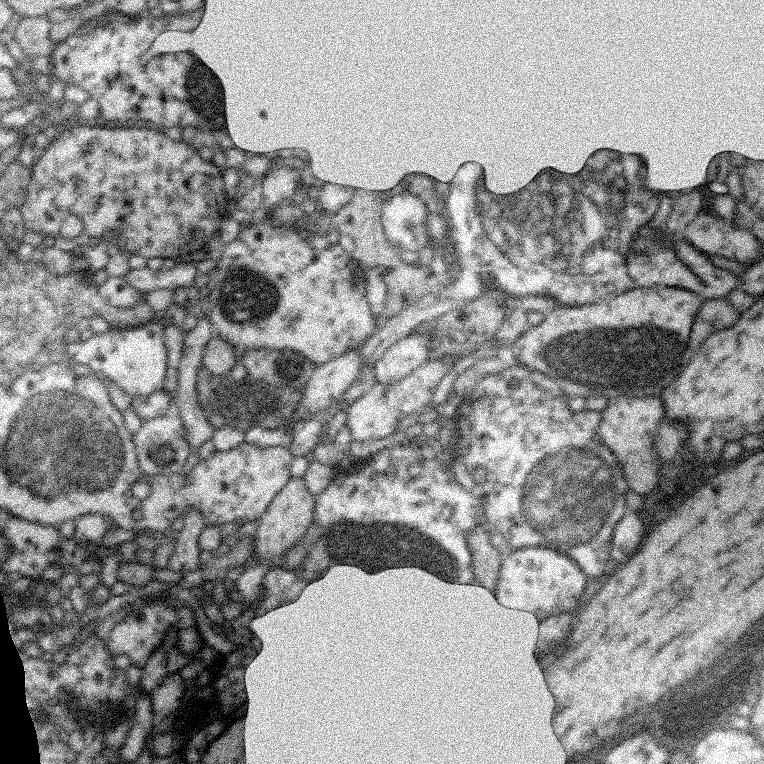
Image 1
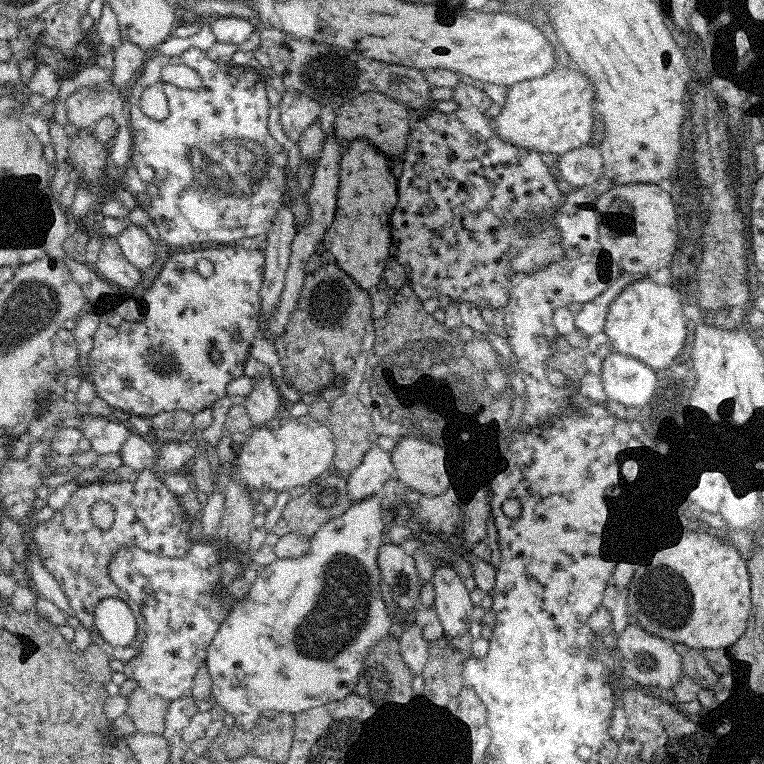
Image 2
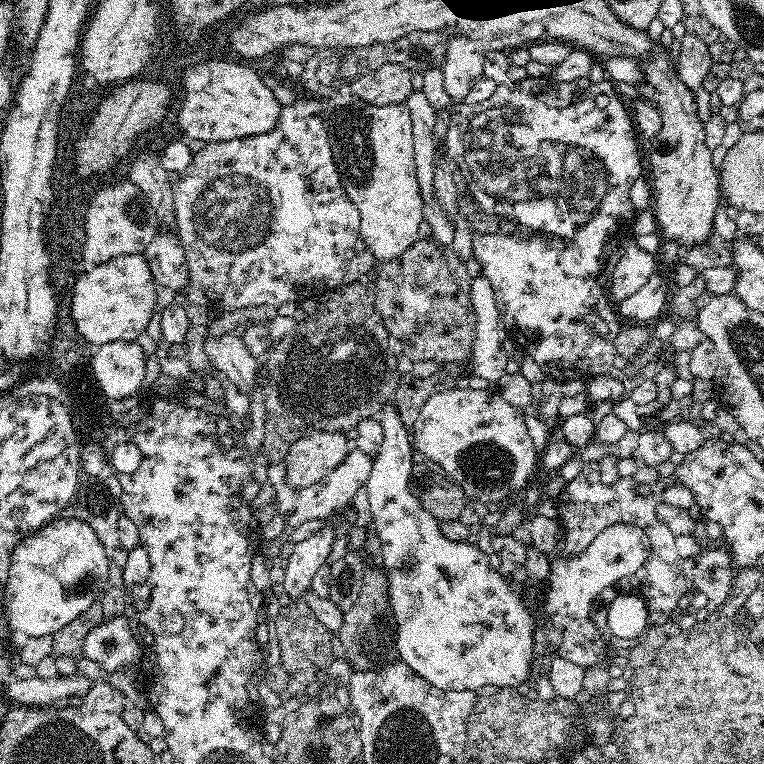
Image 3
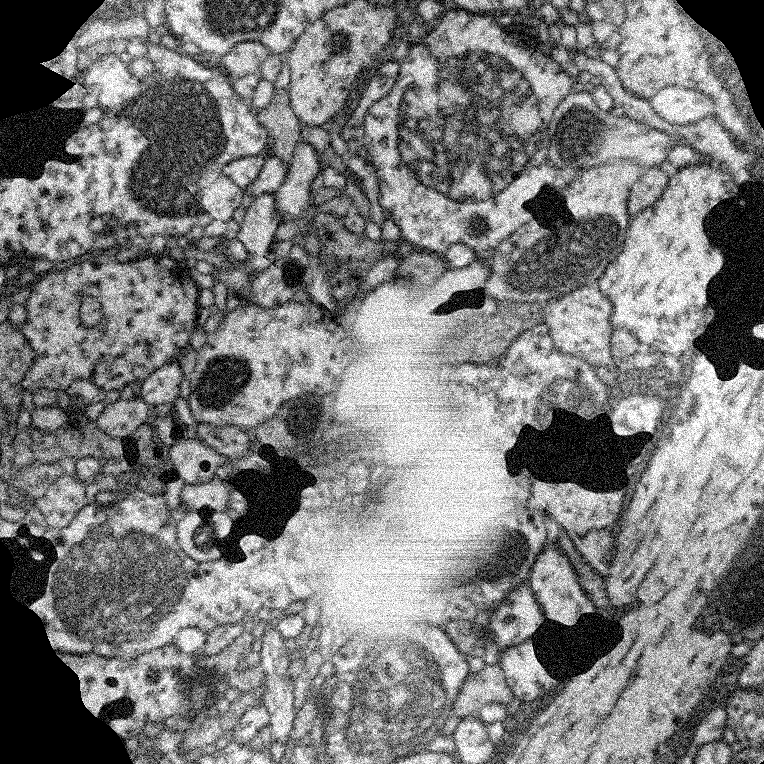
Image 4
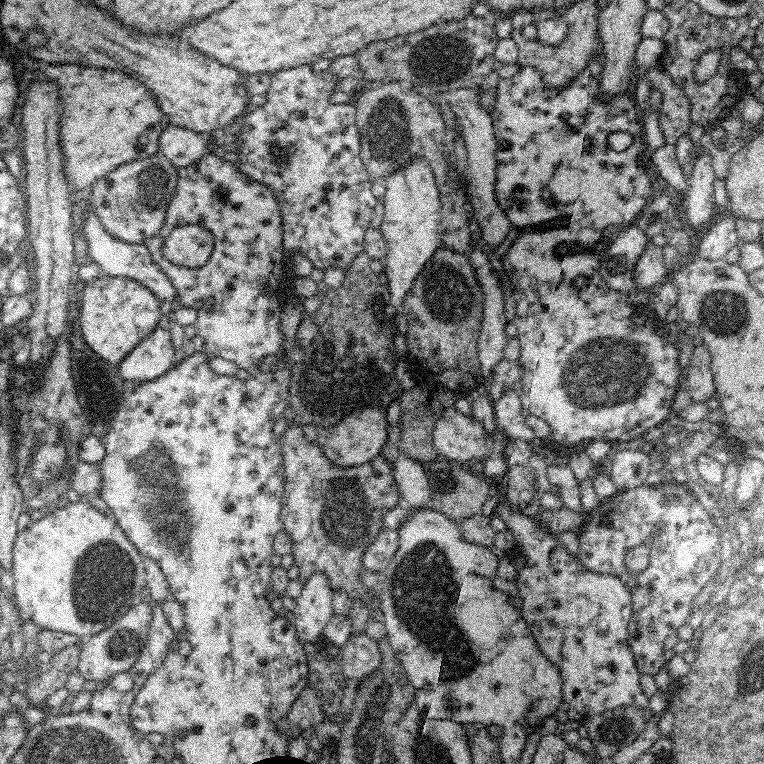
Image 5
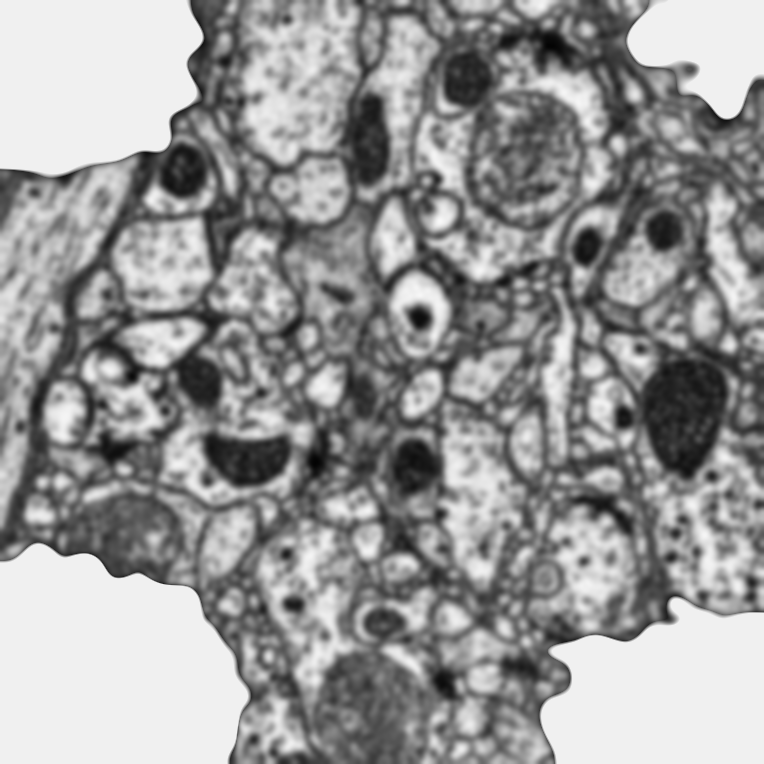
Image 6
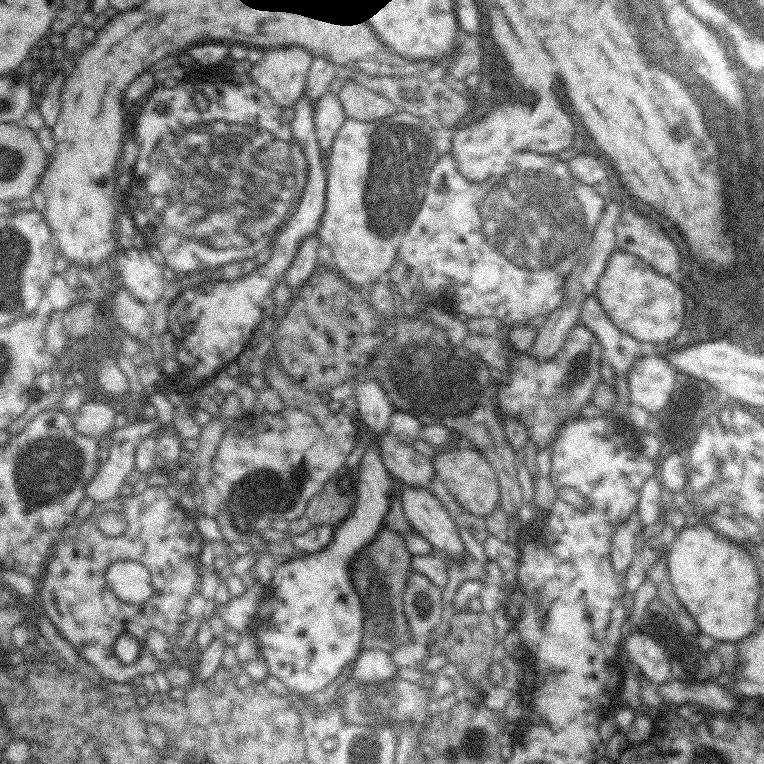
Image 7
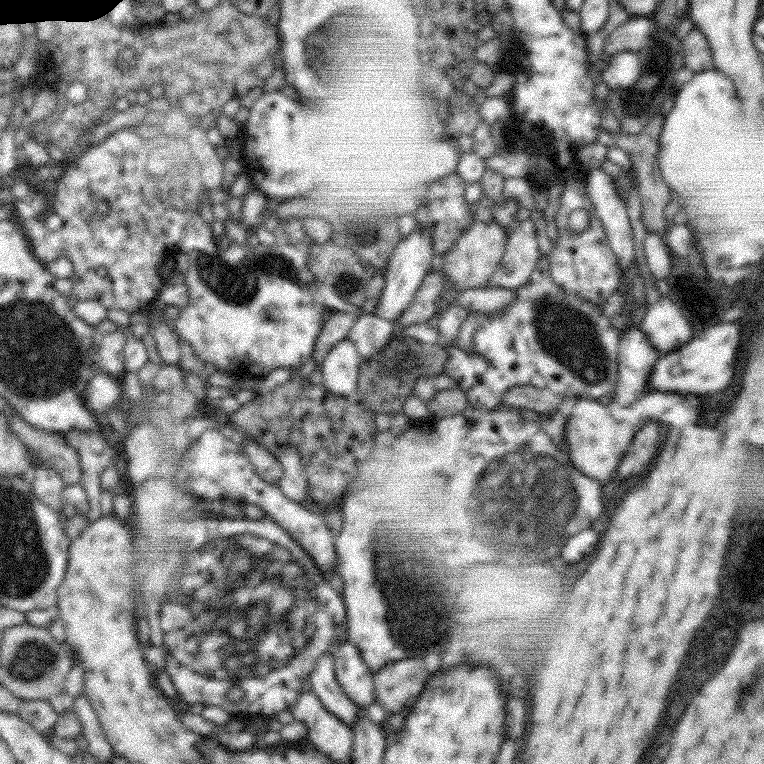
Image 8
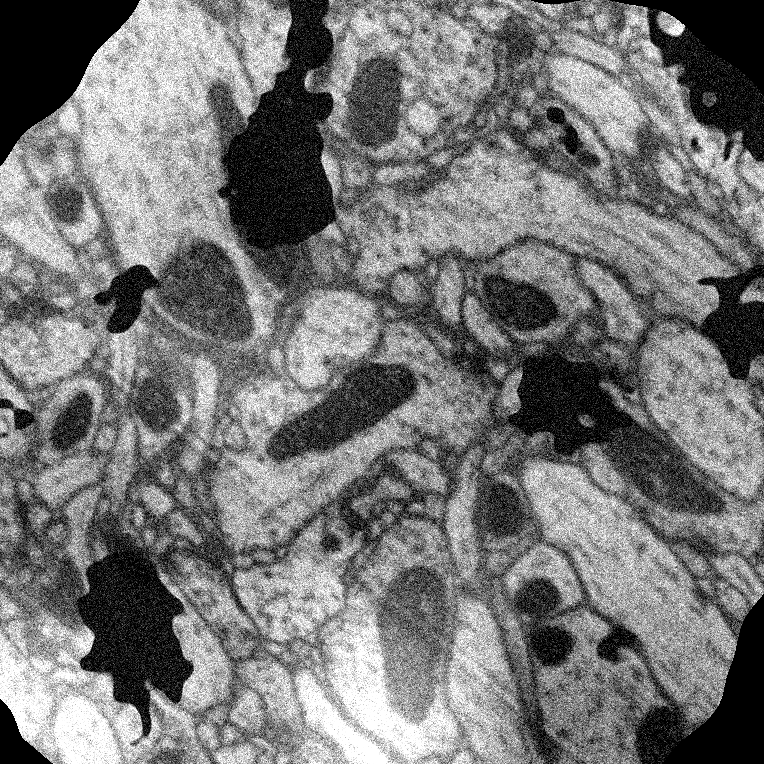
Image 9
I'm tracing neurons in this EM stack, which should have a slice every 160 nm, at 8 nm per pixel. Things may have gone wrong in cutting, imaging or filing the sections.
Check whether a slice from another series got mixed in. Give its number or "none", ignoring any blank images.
9

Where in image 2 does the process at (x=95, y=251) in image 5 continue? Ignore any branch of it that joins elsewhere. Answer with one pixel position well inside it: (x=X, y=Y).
(x=590, y=320)

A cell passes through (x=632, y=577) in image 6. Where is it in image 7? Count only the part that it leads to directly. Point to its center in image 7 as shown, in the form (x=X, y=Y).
(x=162, y=536)

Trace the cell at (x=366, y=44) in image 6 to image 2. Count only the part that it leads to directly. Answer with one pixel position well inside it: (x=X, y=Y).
(x=374, y=117)

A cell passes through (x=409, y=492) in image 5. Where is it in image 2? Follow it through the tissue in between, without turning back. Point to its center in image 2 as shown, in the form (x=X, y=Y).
(x=367, y=481)

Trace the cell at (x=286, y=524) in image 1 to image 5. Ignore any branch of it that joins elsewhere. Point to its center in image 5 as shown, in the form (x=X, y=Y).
(x=357, y=438)

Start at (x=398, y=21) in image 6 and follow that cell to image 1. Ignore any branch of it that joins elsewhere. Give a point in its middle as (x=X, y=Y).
(x=633, y=345)

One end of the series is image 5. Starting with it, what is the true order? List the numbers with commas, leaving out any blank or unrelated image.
5, 2, 3, 7, 8, 1, 4, 6

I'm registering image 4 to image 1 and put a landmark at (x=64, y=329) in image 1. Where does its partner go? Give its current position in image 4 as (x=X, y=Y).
(x=70, y=470)

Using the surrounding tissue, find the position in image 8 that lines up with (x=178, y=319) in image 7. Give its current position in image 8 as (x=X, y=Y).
(x=176, y=477)

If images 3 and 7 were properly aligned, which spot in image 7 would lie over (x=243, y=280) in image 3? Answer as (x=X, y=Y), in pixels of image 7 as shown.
(x=521, y=285)

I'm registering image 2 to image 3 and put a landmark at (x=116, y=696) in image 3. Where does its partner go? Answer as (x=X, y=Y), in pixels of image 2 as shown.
(x=639, y=714)

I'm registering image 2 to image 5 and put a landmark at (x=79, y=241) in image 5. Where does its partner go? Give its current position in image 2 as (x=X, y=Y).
(x=687, y=255)

